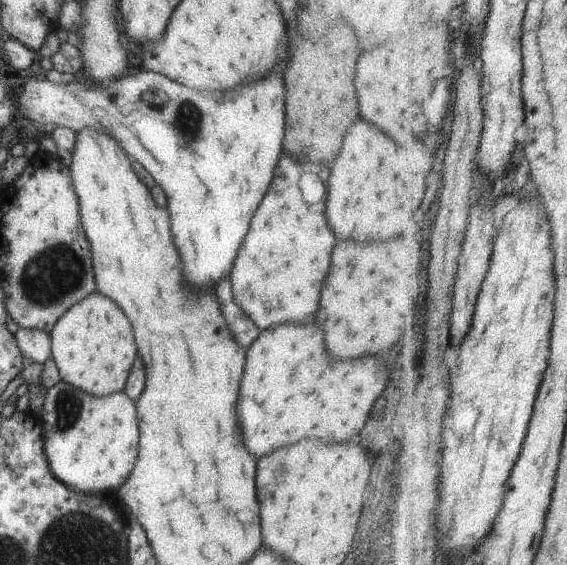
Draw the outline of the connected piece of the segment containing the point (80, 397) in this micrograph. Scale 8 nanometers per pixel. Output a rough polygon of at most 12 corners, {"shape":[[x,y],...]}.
{"shape":[[44,391],[43,450],[76,493],[116,492],[138,424],[124,392]]}

